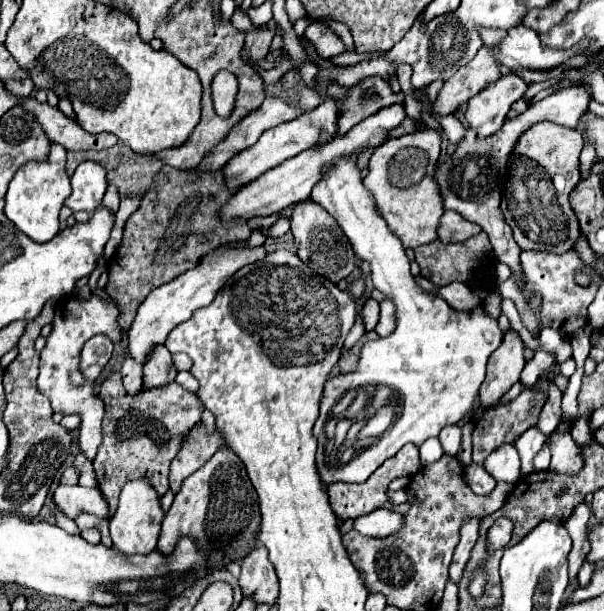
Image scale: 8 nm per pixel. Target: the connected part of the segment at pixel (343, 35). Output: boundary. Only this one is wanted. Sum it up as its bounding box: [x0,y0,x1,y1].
[326,17,353,51]

